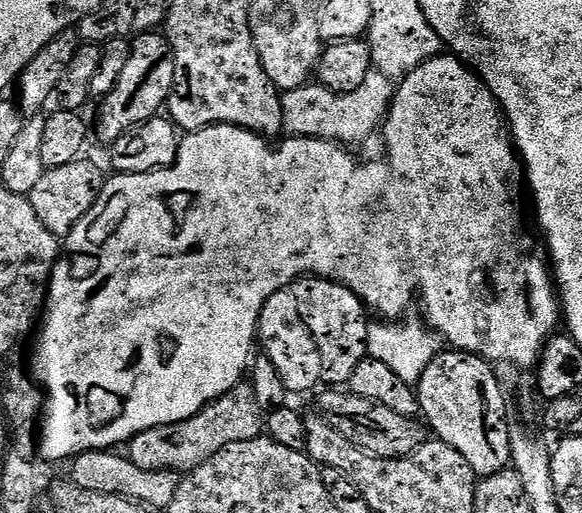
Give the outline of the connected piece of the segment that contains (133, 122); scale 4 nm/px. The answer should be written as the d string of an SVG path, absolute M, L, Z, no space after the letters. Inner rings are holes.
M160 33L137 35L131 40L129 61L113 91L99 104L100 116L96 119L96 135L104 145L112 144L127 131L139 127L147 119L157 118L165 110L168 94L174 85L174 57L167 38Z

